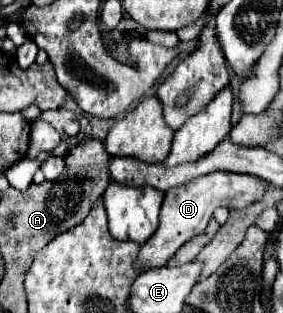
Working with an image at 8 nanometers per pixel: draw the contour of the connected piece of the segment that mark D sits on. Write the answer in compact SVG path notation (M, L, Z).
M211 172L187 182L185 186L167 190L161 206L159 228L143 244L141 254L137 258L137 266L141 270L165 266L167 260L179 250L181 244L185 244L191 236L197 236L205 230L215 208L225 206L229 210L243 210L253 202L261 200L265 194L267 194L267 182L263 178L251 176L251 174L233 174L233 172Z

